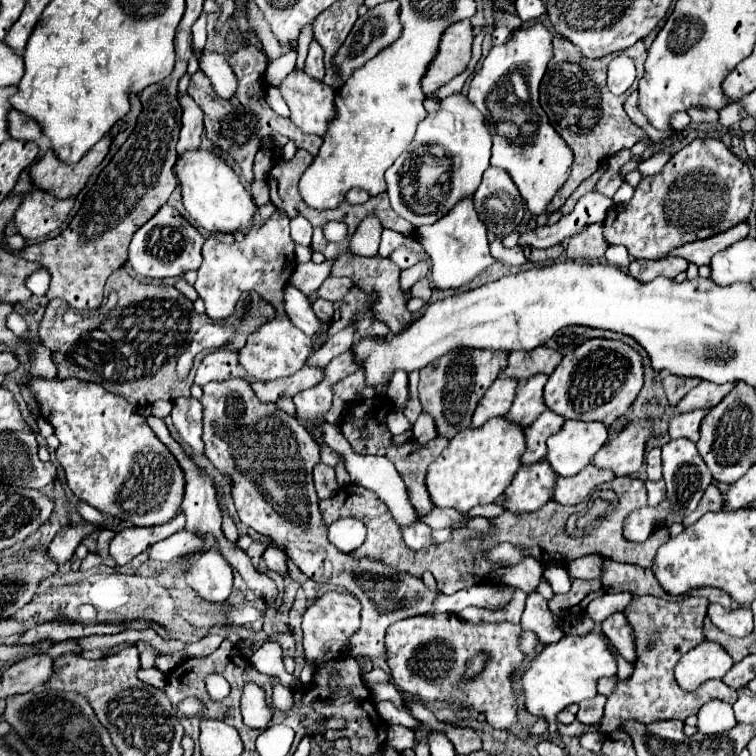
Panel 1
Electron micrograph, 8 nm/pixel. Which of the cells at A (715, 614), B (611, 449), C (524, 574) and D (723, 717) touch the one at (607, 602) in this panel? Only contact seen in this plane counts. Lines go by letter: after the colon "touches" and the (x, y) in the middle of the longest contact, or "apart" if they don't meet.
A: apart
B: apart
C: apart
D: apart

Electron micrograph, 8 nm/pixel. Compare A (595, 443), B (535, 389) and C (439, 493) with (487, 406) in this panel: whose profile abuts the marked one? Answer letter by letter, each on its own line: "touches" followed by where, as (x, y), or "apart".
A: apart
B: touches (513, 400)
C: touches (488, 419)

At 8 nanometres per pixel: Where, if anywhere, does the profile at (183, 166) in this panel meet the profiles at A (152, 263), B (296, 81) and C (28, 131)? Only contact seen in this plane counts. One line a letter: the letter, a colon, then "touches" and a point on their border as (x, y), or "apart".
A: touches (192, 222)
B: apart
C: apart

